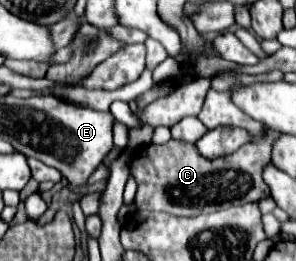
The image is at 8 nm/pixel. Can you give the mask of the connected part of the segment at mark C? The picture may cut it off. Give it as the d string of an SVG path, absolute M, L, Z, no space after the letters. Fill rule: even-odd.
M272 131L264 139L246 143L236 153L226 155L226 157L218 157L218 159L206 159L196 151L196 147L192 143L184 143L184 141L176 141L176 139L170 139L164 145L148 145L142 151L134 153L134 157L130 161L130 175L138 183L134 205L136 205L136 209L144 209L144 211L162 211L162 213L170 213L176 217L192 217L192 215L200 215L200 213L228 209L234 205L238 207L244 203L254 203L254 201L264 199L266 195L270 197L268 187L262 179L262 171L270 163L272 143L278 137L280 137L280 133Z

